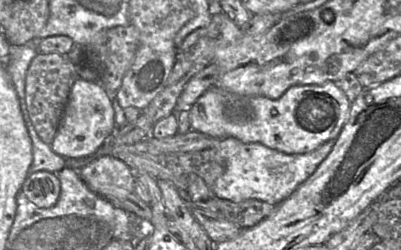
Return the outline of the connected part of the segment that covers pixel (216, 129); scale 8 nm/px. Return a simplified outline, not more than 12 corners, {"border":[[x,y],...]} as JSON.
{"border":[[336,82],[277,99],[212,87],[192,131],[302,154],[336,140],[351,104]]}

